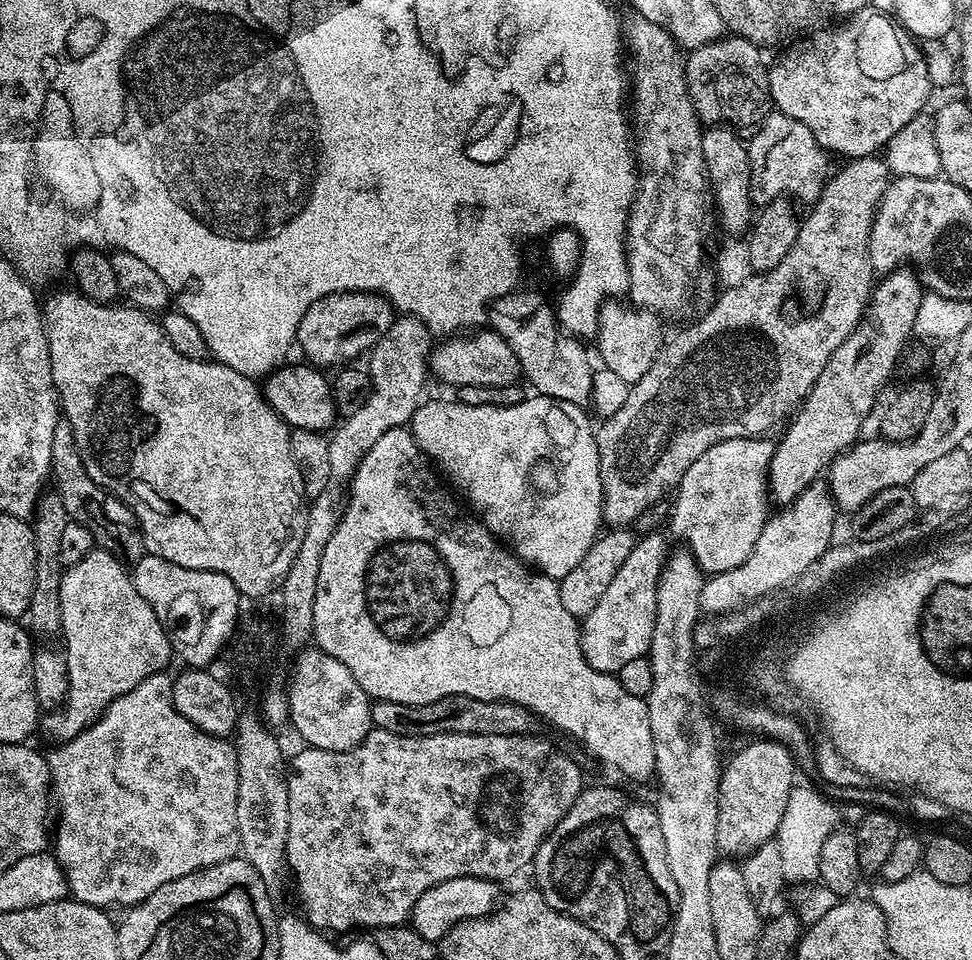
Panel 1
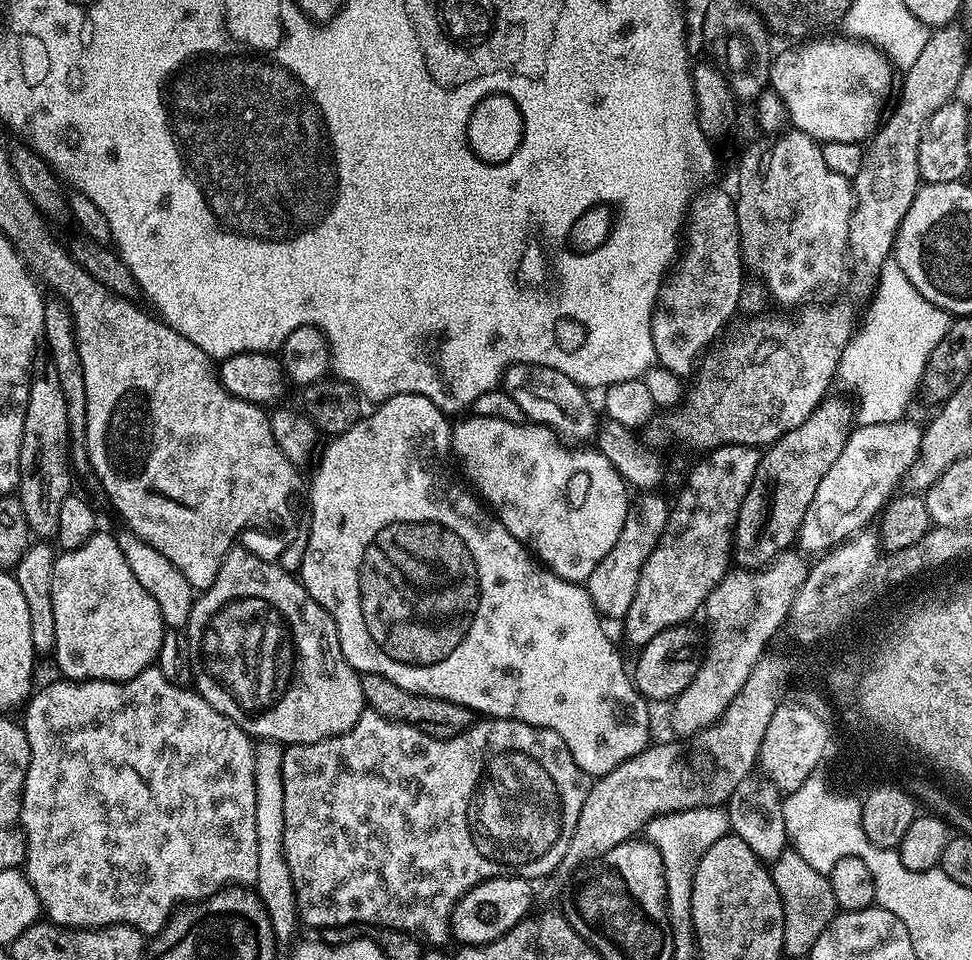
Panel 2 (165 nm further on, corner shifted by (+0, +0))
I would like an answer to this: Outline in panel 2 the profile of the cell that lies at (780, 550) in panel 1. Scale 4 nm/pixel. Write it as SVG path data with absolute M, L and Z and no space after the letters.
M796 550L782 552L759 570L729 571L720 579L718 586L714 586L702 609L703 615L708 615L712 637L709 640L707 637L706 651L696 677L671 705L672 728L678 735L692 738L714 725L745 685L751 672L761 663L760 655L768 639L780 627L785 627L791 604L808 576L809 565L804 564L803 558Z

